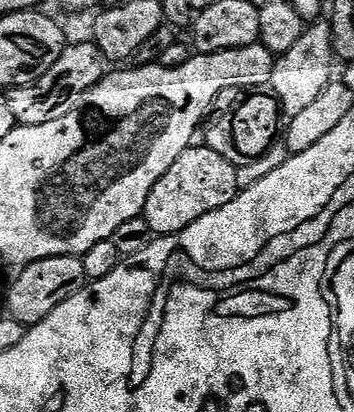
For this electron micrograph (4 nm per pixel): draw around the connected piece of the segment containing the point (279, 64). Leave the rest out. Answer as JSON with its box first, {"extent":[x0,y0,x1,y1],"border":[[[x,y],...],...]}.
{"extent":[271,22,334,118],"border":[[[329,22],[321,23],[310,23],[299,42],[295,42],[295,46],[291,46],[291,50],[287,50],[282,56],[276,57],[273,65],[271,91],[281,101],[281,111],[286,117],[292,118],[310,102],[315,102],[315,98],[319,98],[319,94],[323,94],[325,87],[334,79],[333,26]]]}

